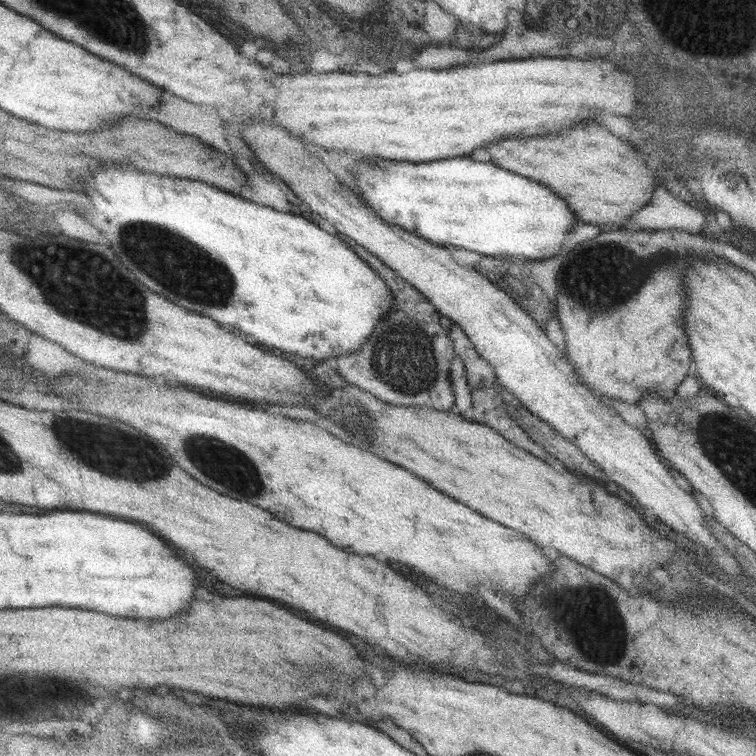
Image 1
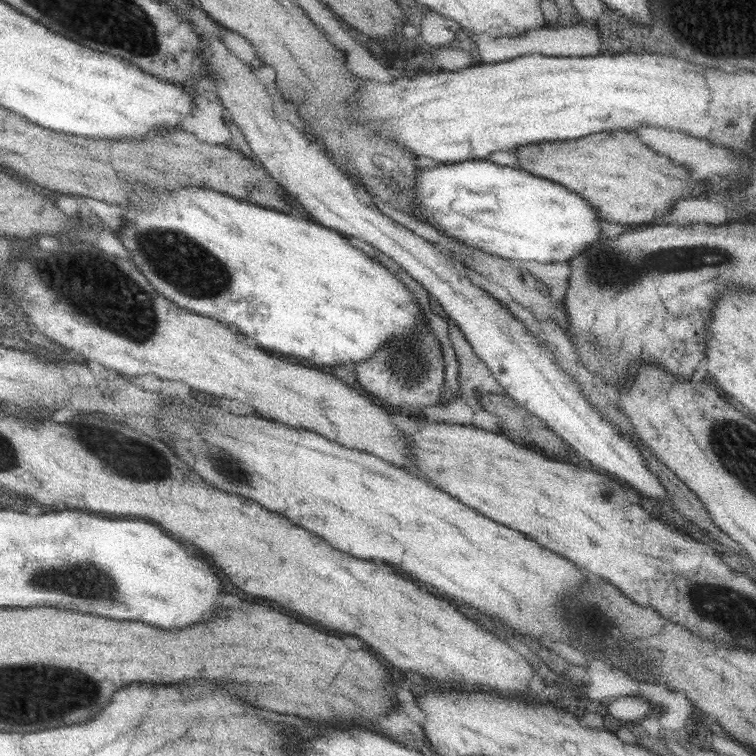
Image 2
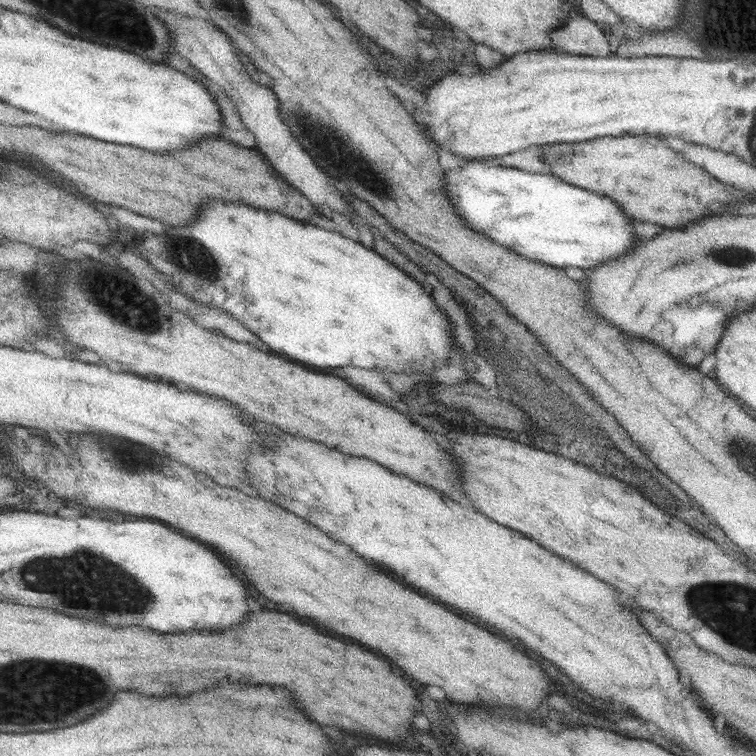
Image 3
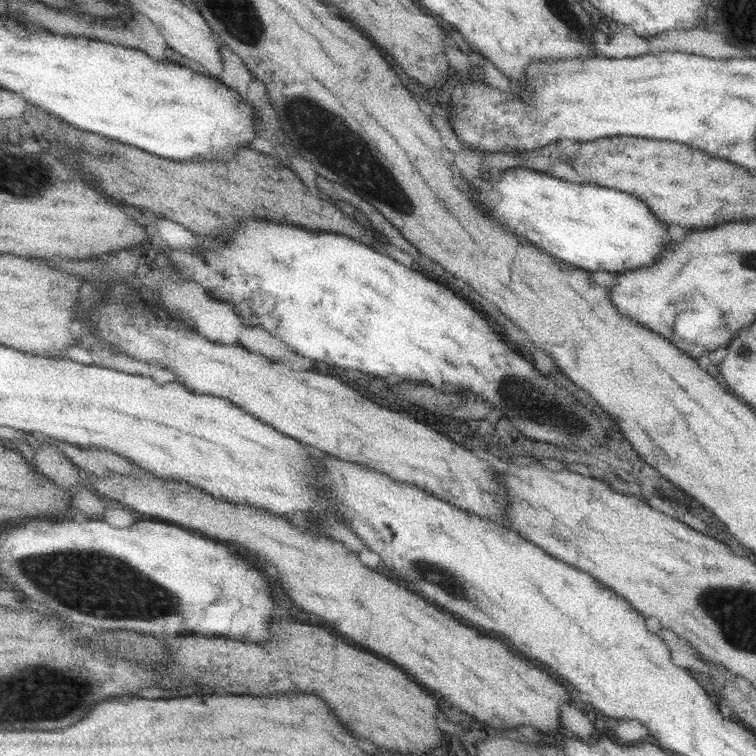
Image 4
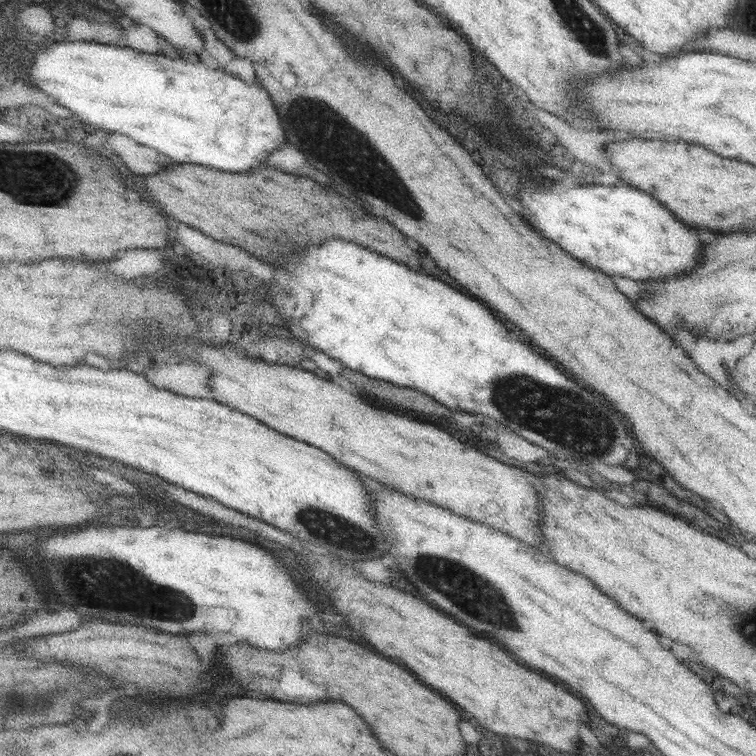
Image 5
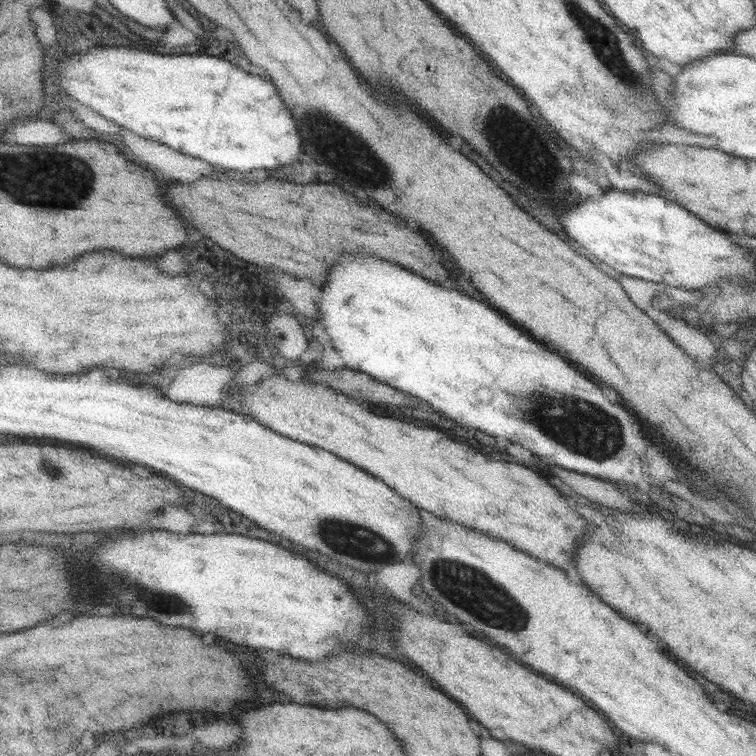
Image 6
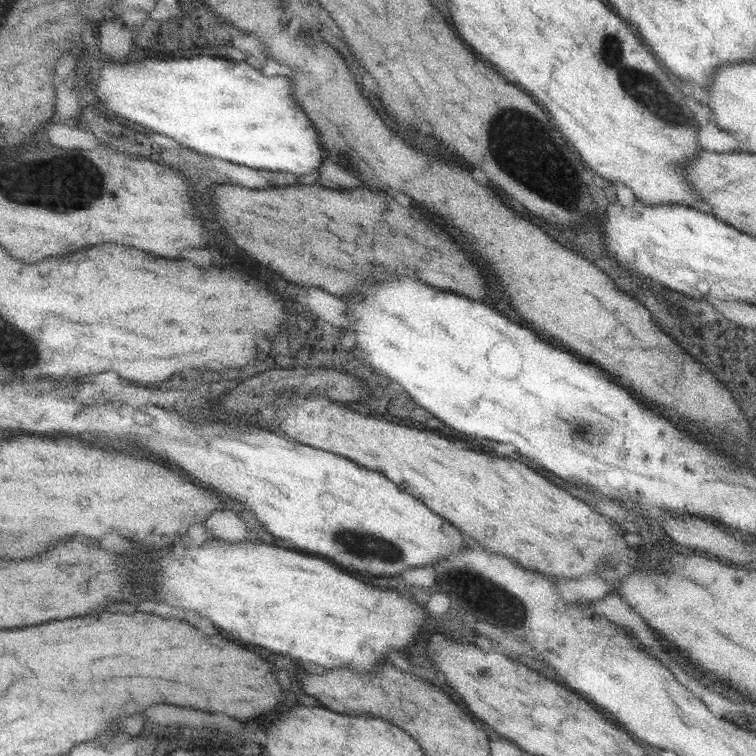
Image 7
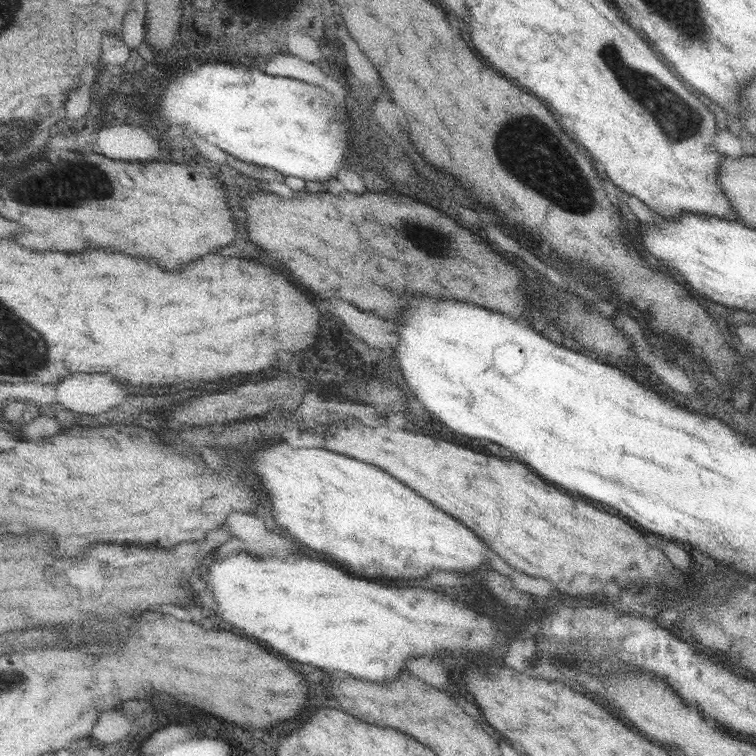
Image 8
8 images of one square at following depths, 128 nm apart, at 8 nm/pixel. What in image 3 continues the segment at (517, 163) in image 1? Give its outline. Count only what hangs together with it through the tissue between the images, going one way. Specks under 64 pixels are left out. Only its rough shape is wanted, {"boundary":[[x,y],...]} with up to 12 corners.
{"boundary":[[655,136],[555,143],[540,160],[668,229],[753,196]]}

